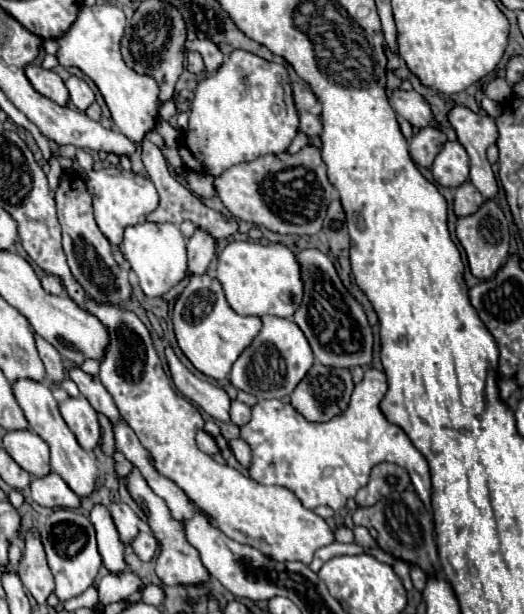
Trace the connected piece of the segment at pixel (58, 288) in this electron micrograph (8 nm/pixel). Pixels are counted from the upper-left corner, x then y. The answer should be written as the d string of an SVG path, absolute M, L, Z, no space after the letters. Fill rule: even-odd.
M44 275L42 277L42 287L48 291L48 293L52 293L52 295L62 295L62 283L54 277L54 275Z

